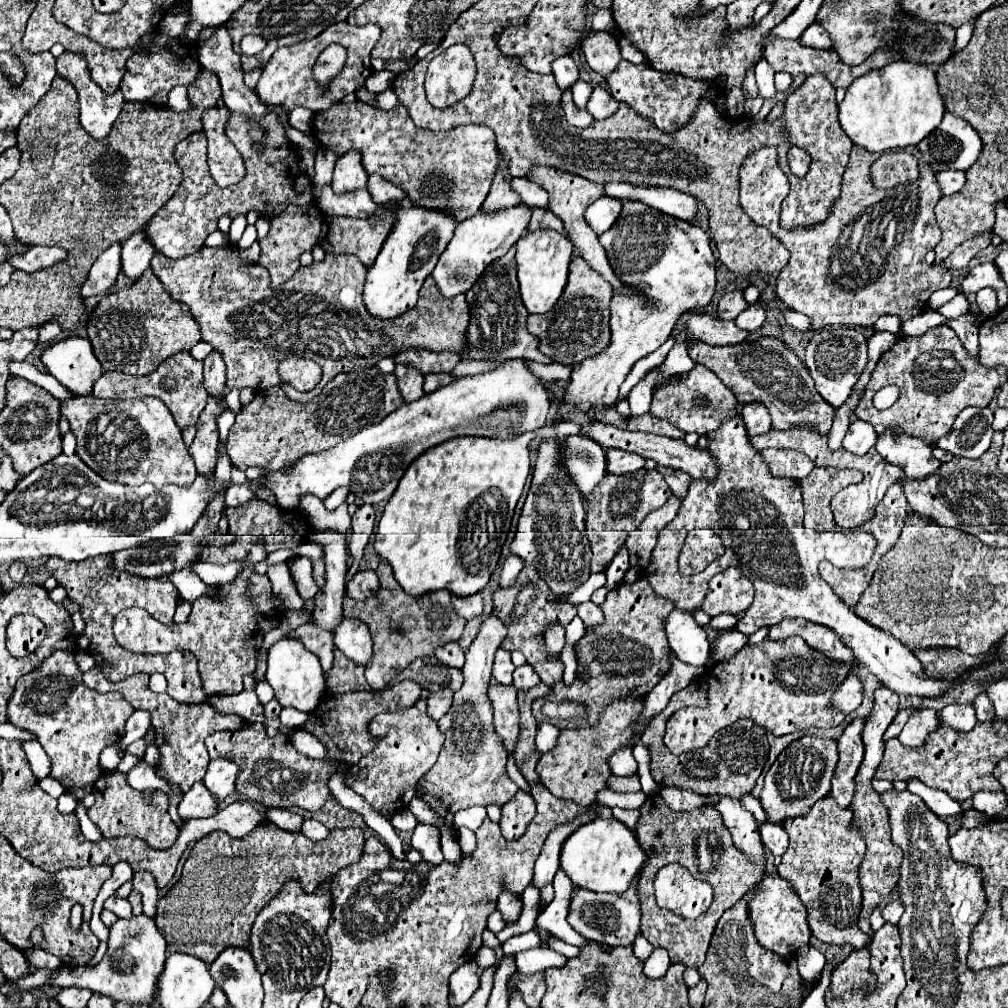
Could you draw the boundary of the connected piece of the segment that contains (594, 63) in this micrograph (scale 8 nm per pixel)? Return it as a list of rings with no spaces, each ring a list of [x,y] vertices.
[[[608,32],[590,34],[582,44],[582,52],[586,56],[588,66],[604,78],[608,74],[612,74],[614,68],[618,66],[618,62],[622,60],[618,40]]]

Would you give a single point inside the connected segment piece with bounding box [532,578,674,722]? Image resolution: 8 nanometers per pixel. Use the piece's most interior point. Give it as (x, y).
(615, 653)

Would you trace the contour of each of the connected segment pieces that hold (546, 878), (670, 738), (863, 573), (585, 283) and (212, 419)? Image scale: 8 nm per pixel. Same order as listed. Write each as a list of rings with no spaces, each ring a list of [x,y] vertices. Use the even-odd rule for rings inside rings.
[[[594,804],[590,808],[596,808],[596,812],[586,812],[584,816],[576,816],[576,820],[572,820],[572,824],[560,824],[560,828],[554,828],[544,846],[542,846],[542,852],[536,860],[536,868],[534,868],[534,884],[536,888],[542,888],[544,884],[552,882],[554,880],[554,874],[556,870],[560,868],[560,850],[562,850],[562,844],[564,840],[574,832],[574,828],[582,826],[582,824],[588,824],[590,820],[594,820],[596,816],[600,816],[600,804]]]
[[[786,638],[780,642],[764,640],[758,646],[744,646],[732,660],[720,662],[706,672],[710,686],[708,708],[682,708],[666,724],[664,744],[672,754],[692,752],[710,742],[710,738],[736,720],[750,718],[774,736],[812,728],[838,726],[846,714],[828,708],[832,692],[846,680],[850,668],[818,650],[812,650],[802,638]]]
[[[820,564],[820,576],[834,588],[836,596],[840,596],[850,608],[854,608],[862,596],[862,592],[868,588],[872,574],[878,564],[868,564],[862,570],[840,570],[832,564]]]
[[[580,256],[574,258],[570,264],[568,286],[556,306],[548,314],[528,316],[528,330],[540,338],[540,352],[566,366],[576,366],[584,358],[602,352],[610,342],[608,304],[612,294],[612,286],[598,272],[594,272],[588,262],[584,262]]]
[[[212,396],[208,398],[208,404],[204,408],[204,412],[200,414],[198,422],[196,422],[196,438],[190,446],[190,456],[196,464],[196,472],[198,476],[212,476],[214,474],[214,466],[216,466],[216,446],[218,446],[218,426],[216,426],[216,416],[222,414],[226,408],[222,408],[222,404],[218,404],[216,400],[212,400]]]

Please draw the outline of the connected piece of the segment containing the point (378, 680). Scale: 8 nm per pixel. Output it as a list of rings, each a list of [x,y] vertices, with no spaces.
[[[382,562],[376,570],[380,578],[380,590],[376,598],[356,602],[344,598],[344,616],[366,622],[372,630],[373,657],[366,665],[365,678],[372,688],[384,688],[396,674],[400,674],[412,660],[432,656],[440,644],[456,642],[462,636],[466,620],[460,618],[450,602],[448,592],[432,592],[420,598],[408,596],[392,576],[392,568]]]

